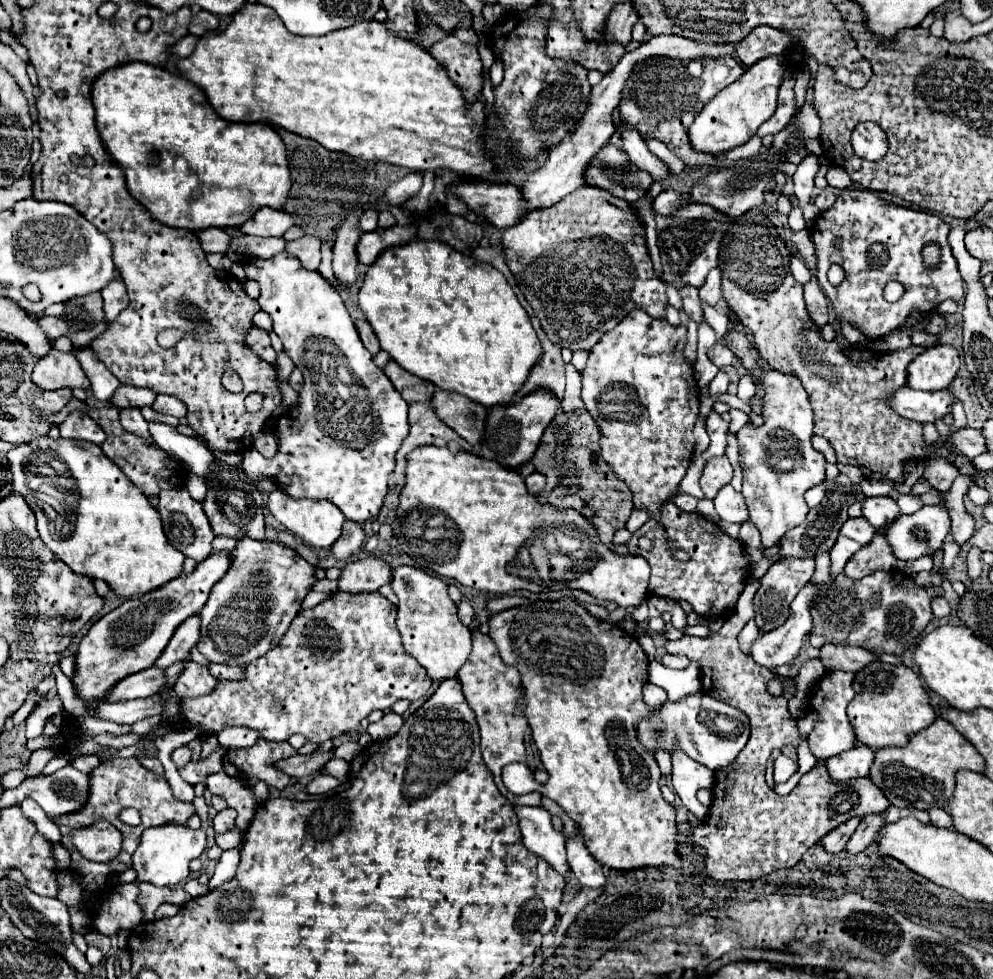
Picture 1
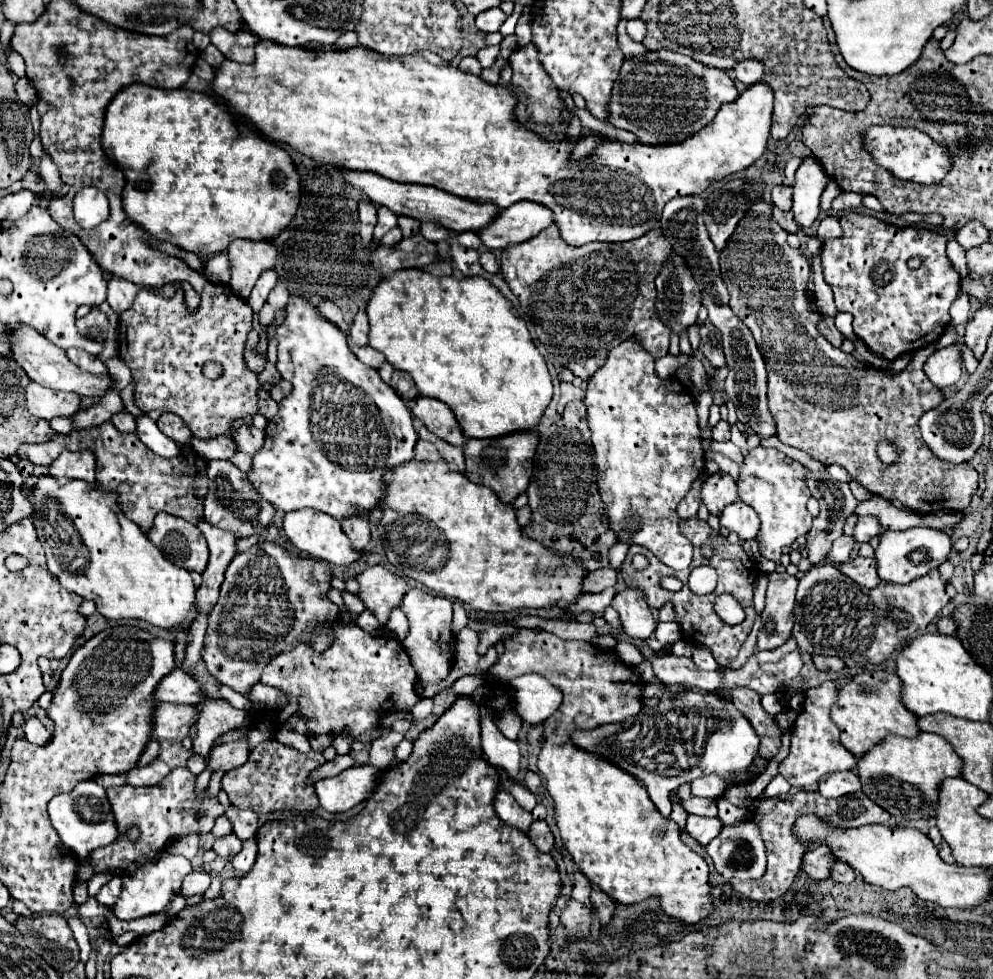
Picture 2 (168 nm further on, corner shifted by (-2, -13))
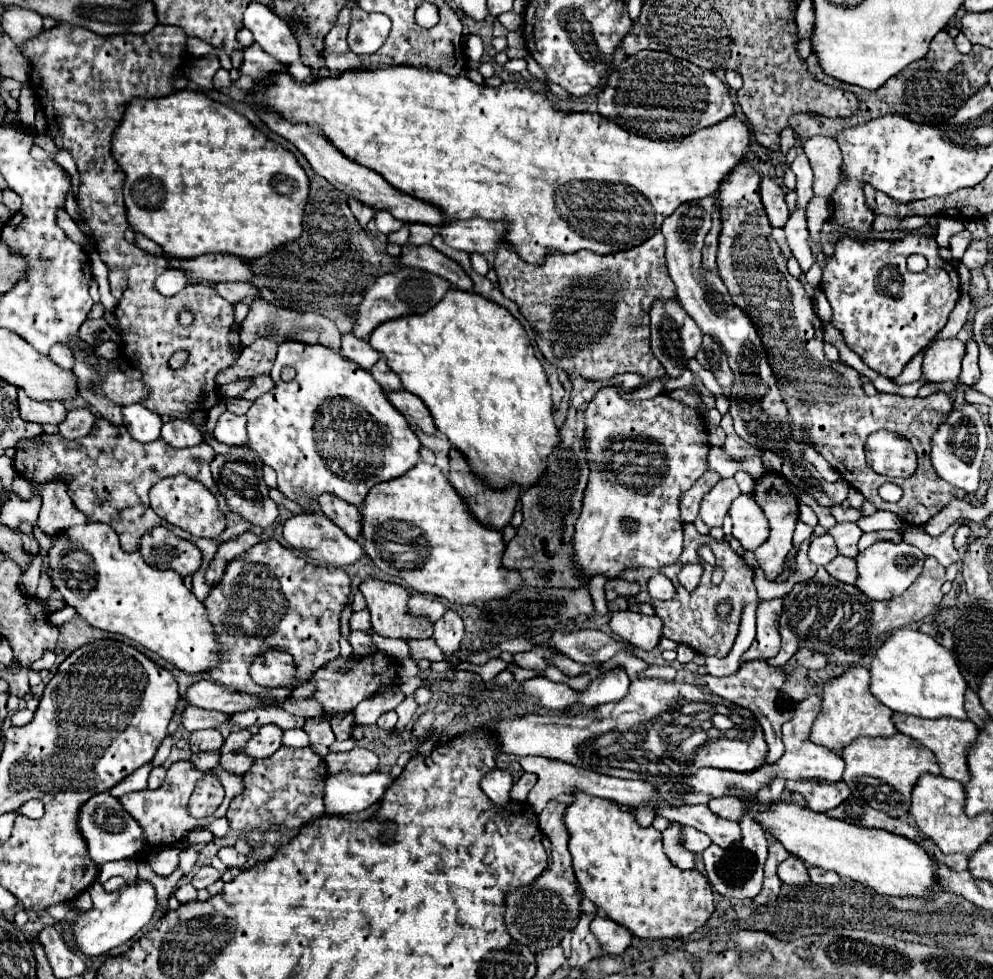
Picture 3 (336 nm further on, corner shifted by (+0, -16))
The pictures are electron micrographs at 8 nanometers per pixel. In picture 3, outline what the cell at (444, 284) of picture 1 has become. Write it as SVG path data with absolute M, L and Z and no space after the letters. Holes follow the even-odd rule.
M451 288L427 314L389 320L375 328L369 344L387 358L391 370L401 378L403 388L423 400L435 426L465 456L471 472L489 488L501 490L517 484L523 492L537 484L547 470L547 456L559 444L559 430L553 422L551 386L523 326L503 306L485 300L481 294Z

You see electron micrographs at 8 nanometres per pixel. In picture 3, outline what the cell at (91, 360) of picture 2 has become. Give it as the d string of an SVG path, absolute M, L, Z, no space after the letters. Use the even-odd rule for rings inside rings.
M55 344L55 346L51 348L51 352L49 352L49 358L51 358L55 364L59 364L59 366L63 366L63 368L67 368L67 370L75 364L75 358L73 358L71 350L69 350L65 344Z

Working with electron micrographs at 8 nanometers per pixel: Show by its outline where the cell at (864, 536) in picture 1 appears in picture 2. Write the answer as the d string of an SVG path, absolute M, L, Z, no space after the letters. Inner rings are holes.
M841 535L837 541L833 541L833 549L831 549L831 553L829 553L829 559L831 559L831 561L837 561L837 563L845 563L845 561L851 559L853 547L855 547L853 537Z

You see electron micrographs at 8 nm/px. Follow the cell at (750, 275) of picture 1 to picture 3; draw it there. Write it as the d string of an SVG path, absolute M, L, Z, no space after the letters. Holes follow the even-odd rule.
M741 160L741 164L737 164L731 170L731 176L725 176L725 182L719 184L719 196L717 196L717 208L721 214L721 234L719 234L719 248L717 248L717 270L719 276L723 278L725 286L731 292L733 302L753 320L757 334L767 350L769 356L769 364L777 376L779 382L779 390L781 396L785 398L787 406L789 406L789 418L791 418L791 428L793 428L793 436L803 442L803 430L801 426L807 426L807 434L811 436L811 446L823 454L823 458L843 476L843 480L847 480L853 488L857 488L865 500L869 500L871 504L877 506L877 510L889 510L895 512L905 524L911 526L923 526L929 518L933 518L935 514L939 514L939 510L951 502L953 498L965 498L967 494L951 484L947 484L945 480L941 480L937 476L937 472L931 466L929 460L929 452L931 452L931 436L935 434L935 428L939 424L943 424L943 420L947 418L947 412L951 412L953 402L951 396L945 392L927 396L927 398L903 398L903 396L893 396L893 394L875 394L875 396L867 396L863 392L861 386L861 374L857 374L857 370L853 370L847 364L841 362L831 362L825 358L823 354L823 324L819 320L819 316L815 314L813 302L807 296L803 284L793 278L787 272L787 260L783 258L779 246L775 244L773 236L771 236L771 224L767 220L767 214L763 210L763 204L759 200L759 174L753 170L753 166L747 160ZM875 430L893 430L899 432L903 436L907 436L907 440L913 444L917 458L919 458L919 466L917 472L907 478L907 480L891 480L897 486L901 486L903 490L903 498L895 504L883 502L881 496L877 494L877 488L883 482L889 482L887 476L879 476L873 468L867 466L865 462L865 454L863 454L863 446L865 440L871 432Z

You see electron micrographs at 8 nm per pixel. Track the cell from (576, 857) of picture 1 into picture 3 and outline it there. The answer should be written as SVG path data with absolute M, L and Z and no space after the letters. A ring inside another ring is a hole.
M599 914L591 922L591 932L597 936L601 948L607 954L615 954L615 956L623 954L631 946L631 940L633 940L633 936L627 928L621 928L613 920L599 916Z

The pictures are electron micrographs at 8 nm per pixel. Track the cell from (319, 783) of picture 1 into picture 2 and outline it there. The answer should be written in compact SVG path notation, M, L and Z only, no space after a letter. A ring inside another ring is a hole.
M357 765L345 769L337 777L317 781L317 797L323 809L333 809L333 813L349 811L353 805L365 801L375 789L379 769L371 765Z

